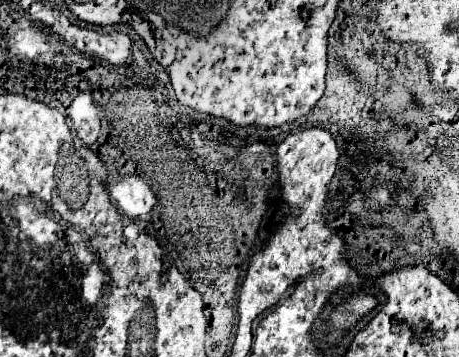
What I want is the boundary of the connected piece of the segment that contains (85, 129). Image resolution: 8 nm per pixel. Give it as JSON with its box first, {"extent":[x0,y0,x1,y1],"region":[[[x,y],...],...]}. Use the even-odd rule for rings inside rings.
{"extent":[69,93,101,147],"region":[[[81,93],[69,107],[69,117],[73,121],[73,129],[77,131],[77,137],[81,143],[91,147],[97,143],[101,129],[101,119],[99,119],[99,105],[93,101],[91,93]]]}

